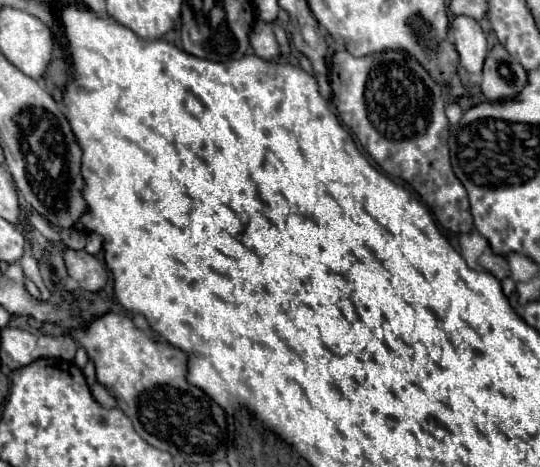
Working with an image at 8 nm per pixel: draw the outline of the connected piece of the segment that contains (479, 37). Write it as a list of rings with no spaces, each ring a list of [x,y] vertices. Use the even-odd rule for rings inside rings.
[[[457,16],[451,22],[451,30],[453,30],[457,52],[461,56],[461,66],[469,74],[481,74],[483,62],[485,62],[485,56],[489,50],[487,36],[481,30],[481,26],[473,18]]]

